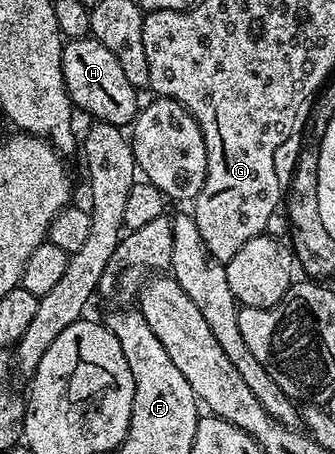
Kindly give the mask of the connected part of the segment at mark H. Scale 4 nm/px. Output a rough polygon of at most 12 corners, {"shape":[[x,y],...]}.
{"shape":[[93,37],[69,40],[62,72],[70,102],[129,128],[139,88]]}

